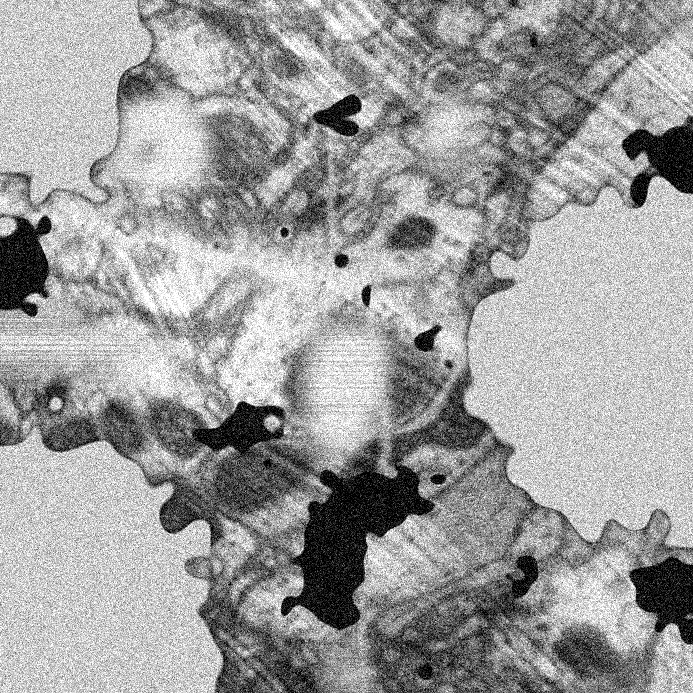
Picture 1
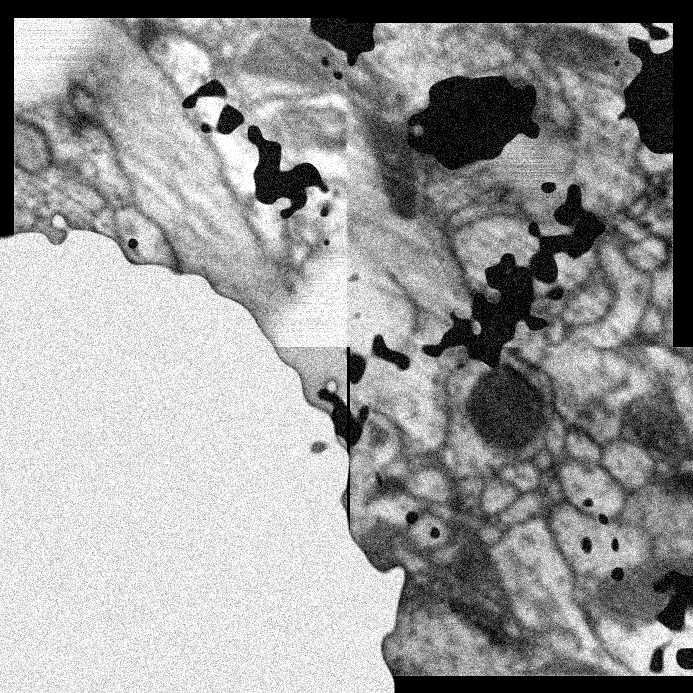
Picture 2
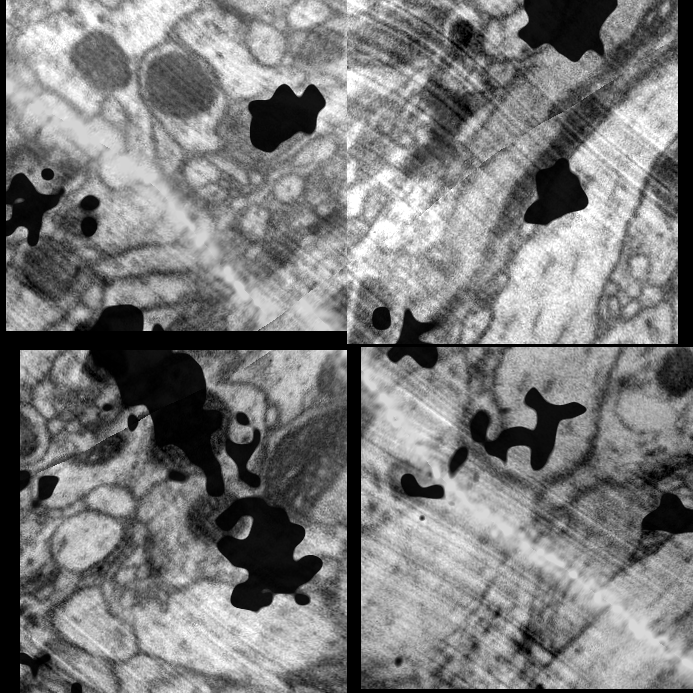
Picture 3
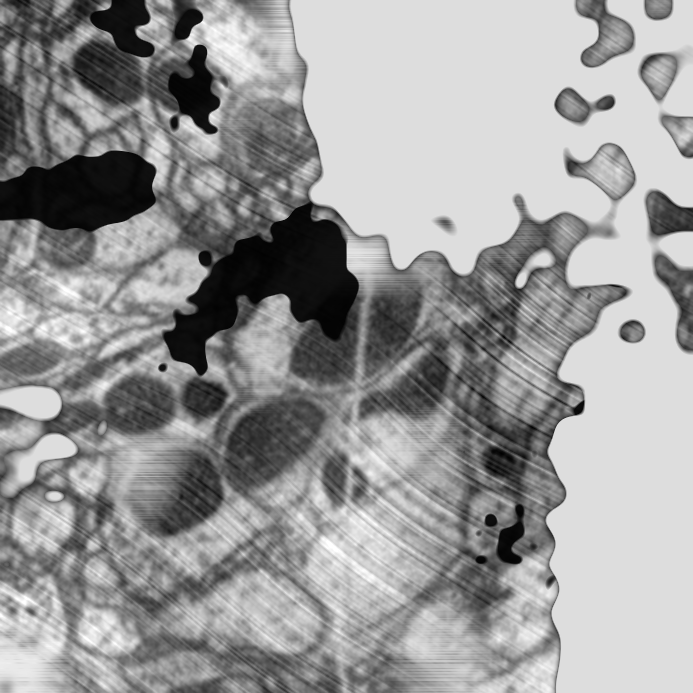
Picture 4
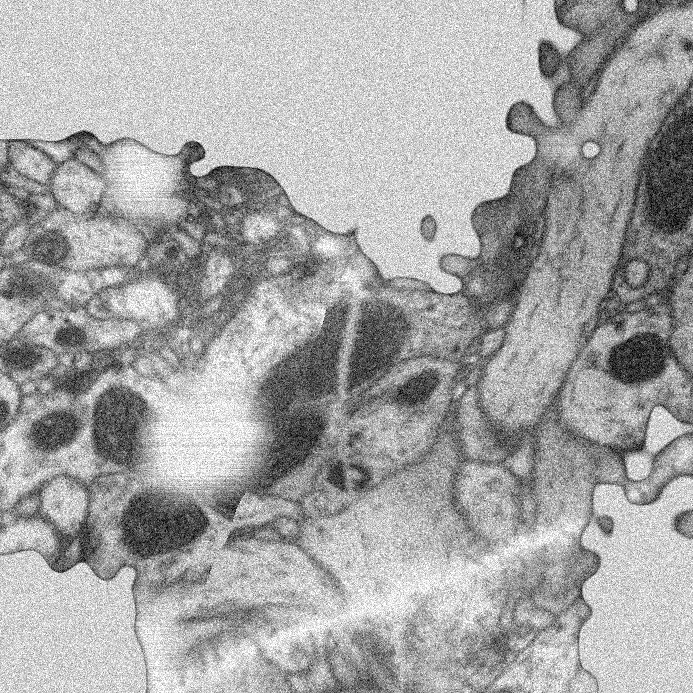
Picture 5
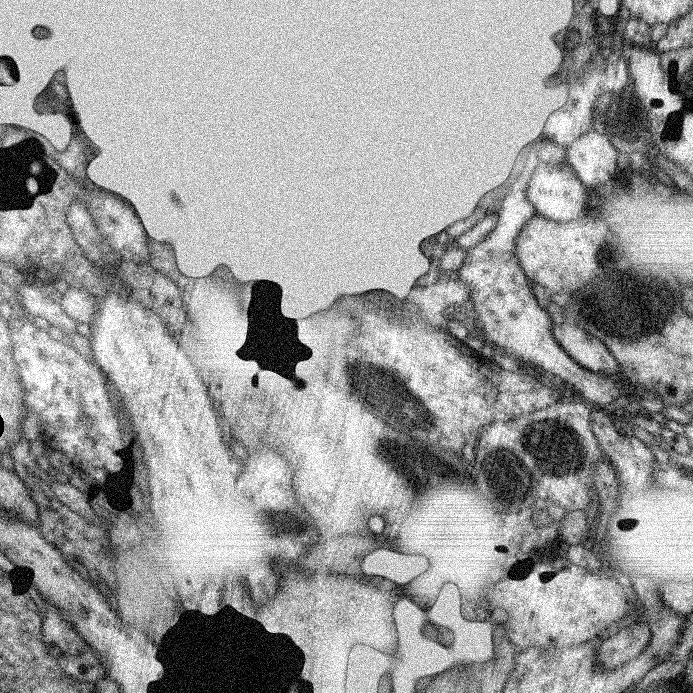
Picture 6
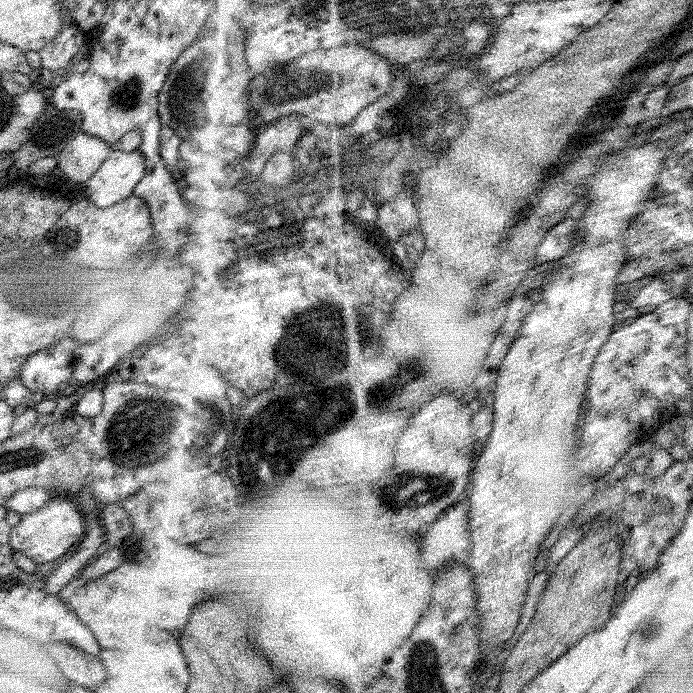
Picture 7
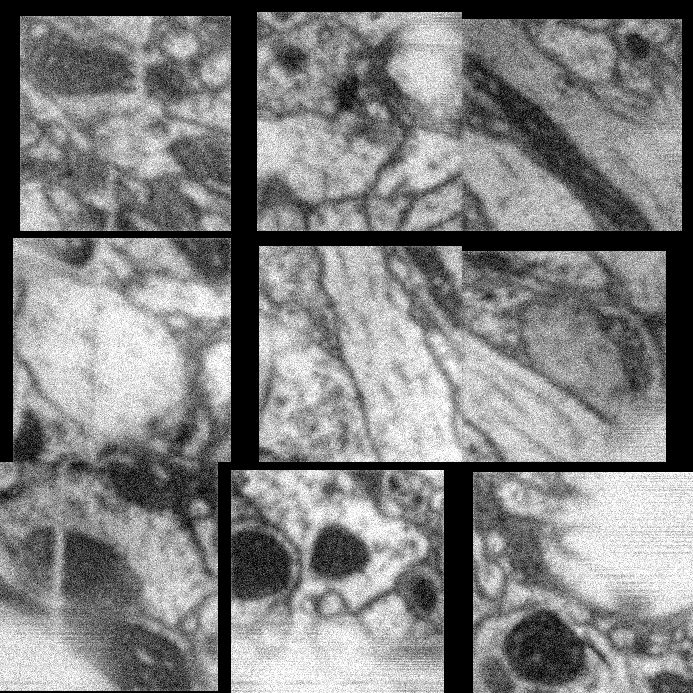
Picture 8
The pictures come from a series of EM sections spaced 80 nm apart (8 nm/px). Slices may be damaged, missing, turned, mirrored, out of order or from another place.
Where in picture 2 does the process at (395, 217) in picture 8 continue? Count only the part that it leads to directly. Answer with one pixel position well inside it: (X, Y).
(593, 301)

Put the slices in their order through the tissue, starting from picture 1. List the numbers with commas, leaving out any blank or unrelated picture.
1, 4, 5, 3, 8, 7, 6, 2

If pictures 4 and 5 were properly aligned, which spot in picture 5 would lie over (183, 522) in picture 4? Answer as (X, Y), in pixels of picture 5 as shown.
(172, 546)

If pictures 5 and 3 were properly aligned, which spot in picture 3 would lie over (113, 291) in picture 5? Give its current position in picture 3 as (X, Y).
(139, 277)

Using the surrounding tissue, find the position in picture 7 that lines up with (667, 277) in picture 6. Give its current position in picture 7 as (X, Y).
(9, 257)

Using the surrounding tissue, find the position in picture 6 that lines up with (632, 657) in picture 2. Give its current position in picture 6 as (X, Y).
(637, 368)

